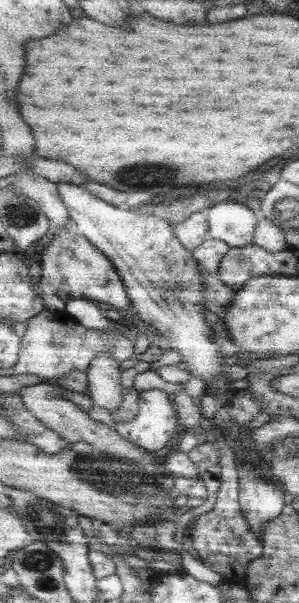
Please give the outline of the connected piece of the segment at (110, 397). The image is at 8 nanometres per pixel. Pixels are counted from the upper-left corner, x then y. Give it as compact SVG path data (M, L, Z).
M109 351L101 353L87 371L88 393L98 407L116 413L124 403L123 372L120 362Z

